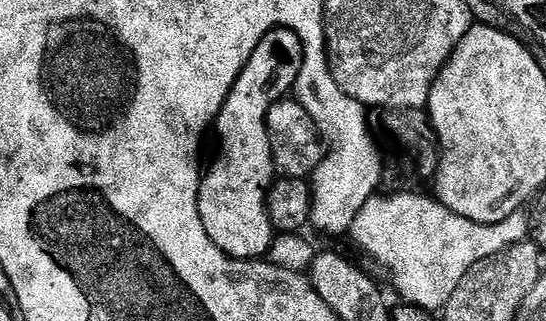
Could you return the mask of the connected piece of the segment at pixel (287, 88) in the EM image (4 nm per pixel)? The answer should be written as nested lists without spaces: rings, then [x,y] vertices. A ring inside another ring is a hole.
[[[275,27],[273,31],[266,33],[266,37],[258,41],[258,49],[254,49],[250,61],[246,61],[242,73],[234,81],[214,124],[214,135],[220,138],[220,148],[216,151],[216,160],[209,167],[207,164],[200,180],[198,209],[202,225],[206,225],[206,233],[210,233],[210,241],[214,241],[214,245],[218,245],[218,249],[222,249],[231,259],[260,261],[271,252],[274,232],[268,216],[266,188],[273,178],[274,164],[272,143],[268,140],[268,114],[279,99],[285,98],[293,90],[302,61],[302,41],[293,31]]]

